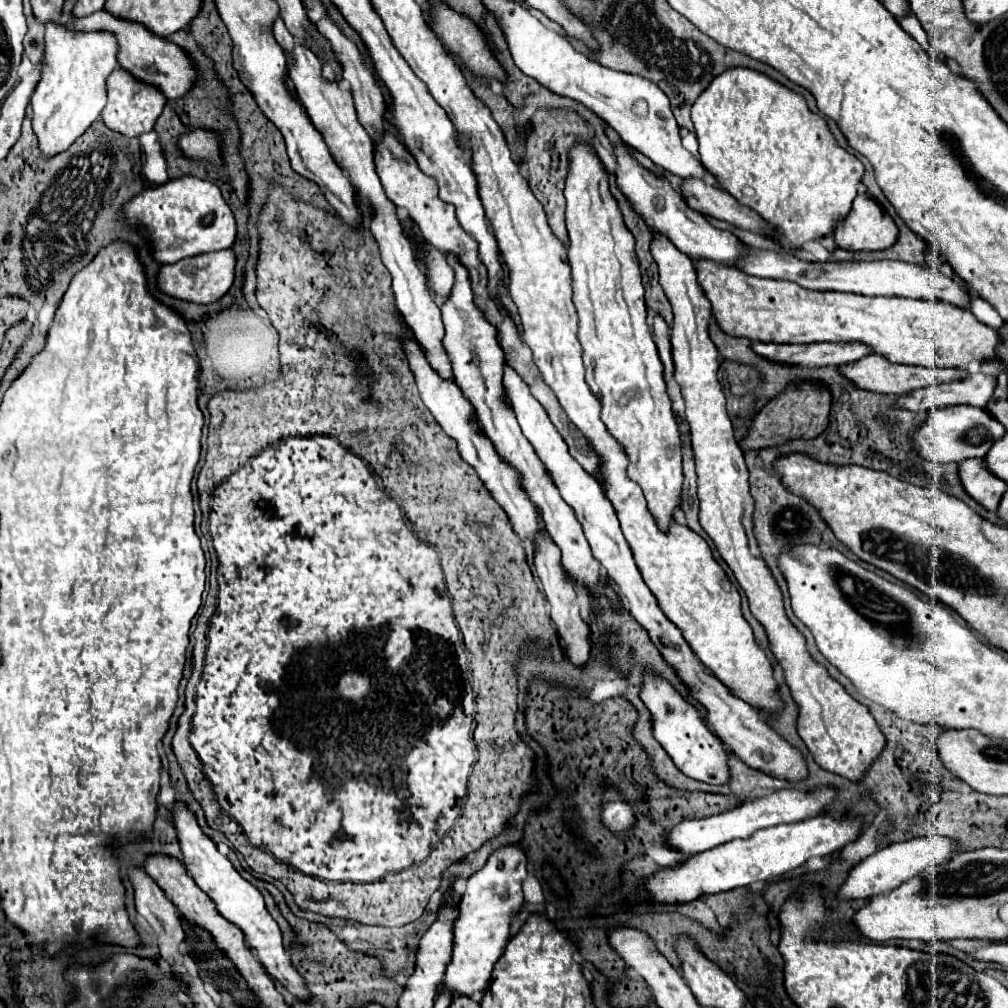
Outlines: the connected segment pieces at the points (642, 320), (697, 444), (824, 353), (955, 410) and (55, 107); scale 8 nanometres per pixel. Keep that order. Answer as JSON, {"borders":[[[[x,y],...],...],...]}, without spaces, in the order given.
{"borders":[[[[576,144],[570,152],[570,172],[566,182],[566,226],[568,226],[568,262],[572,266],[574,278],[574,304],[580,318],[578,340],[584,348],[586,382],[592,394],[602,404],[602,422],[606,430],[616,438],[616,442],[626,450],[628,456],[628,476],[642,488],[648,510],[654,516],[658,528],[668,532],[676,510],[682,502],[682,442],[672,412],[672,400],[666,392],[666,382],[662,378],[662,362],[658,358],[656,344],[650,336],[646,322],[644,288],[640,282],[640,268],[634,252],[634,236],[624,226],[620,208],[610,194],[608,176],[602,170],[600,158],[586,144]]],[[[654,234],[654,242],[652,242],[652,256],[660,268],[660,284],[666,292],[666,296],[672,302],[674,308],[674,324],[672,324],[672,360],[674,360],[674,378],[682,390],[684,402],[686,402],[686,412],[684,418],[690,424],[690,434],[692,434],[692,450],[694,450],[694,458],[696,458],[696,474],[698,474],[698,500],[700,500],[700,524],[704,528],[704,532],[712,538],[716,550],[720,552],[720,556],[724,558],[724,562],[730,566],[730,570],[734,572],[740,588],[744,590],[748,604],[750,604],[750,612],[752,616],[764,626],[766,636],[768,636],[768,646],[770,652],[774,654],[778,666],[784,672],[784,680],[786,686],[790,688],[790,696],[794,698],[794,702],[798,704],[798,720],[796,720],[796,730],[800,734],[800,738],[804,740],[804,744],[808,746],[814,762],[818,762],[820,768],[832,772],[832,774],[840,774],[846,780],[858,784],[864,774],[868,772],[868,768],[878,760],[878,756],[884,752],[886,748],[886,738],[880,732],[876,720],[872,718],[870,710],[856,702],[844,688],[840,682],[836,682],[822,664],[818,664],[810,652],[806,650],[806,638],[800,634],[798,628],[794,628],[794,624],[790,622],[790,618],[786,616],[784,610],[784,602],[782,602],[782,590],[776,584],[772,572],[768,570],[756,536],[754,536],[754,522],[752,522],[752,512],[754,512],[754,498],[750,494],[750,482],[748,482],[748,468],[742,456],[742,450],[738,446],[738,442],[734,440],[734,428],[732,422],[726,414],[726,398],[722,392],[722,386],[718,382],[718,368],[720,368],[720,358],[718,358],[718,350],[712,344],[712,340],[708,338],[708,322],[712,318],[712,306],[708,302],[708,298],[704,296],[704,292],[698,286],[696,280],[696,270],[692,260],[682,254],[668,238]]],[[[752,342],[752,350],[776,364],[800,366],[800,368],[822,368],[822,366],[842,366],[868,356],[868,346],[864,344],[764,344]]],[[[946,406],[946,408],[936,408],[930,412],[928,420],[914,430],[910,448],[936,464],[946,464],[946,462],[964,462],[968,458],[982,458],[990,446],[1004,434],[1004,426],[998,424],[984,408],[976,406]]],[[[64,24],[46,26],[42,78],[32,96],[32,128],[44,158],[68,150],[88,126],[98,120],[106,104],[106,78],[116,68],[116,38],[108,32],[72,32]]]]}

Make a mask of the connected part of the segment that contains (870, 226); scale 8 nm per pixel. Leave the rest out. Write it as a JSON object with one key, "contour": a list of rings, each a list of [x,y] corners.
{"contour":[[[868,194],[856,196],[850,214],[834,230],[836,246],[852,252],[886,250],[896,238],[898,228],[894,220]]]}

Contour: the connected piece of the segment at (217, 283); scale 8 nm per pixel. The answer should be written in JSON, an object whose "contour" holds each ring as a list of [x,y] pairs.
{"contour":[[[230,248],[220,250],[220,252],[184,258],[176,264],[166,264],[158,270],[156,288],[172,298],[178,298],[178,300],[196,302],[196,304],[212,304],[212,302],[220,300],[228,292],[228,288],[232,286],[234,266],[236,266],[236,258],[234,258],[234,252]]]}

